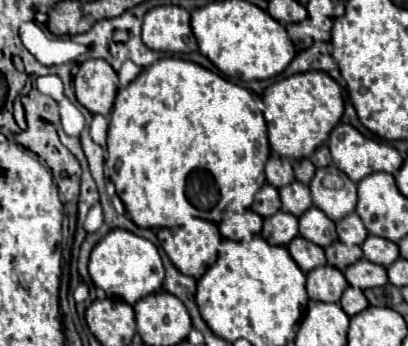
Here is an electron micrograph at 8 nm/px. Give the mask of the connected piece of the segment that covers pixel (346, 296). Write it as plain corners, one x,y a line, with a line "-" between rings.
347,287
347,289
345,289
345,293
341,295
339,305
343,307
343,311
345,311
349,317
353,317
353,315
357,315
359,311
363,311
369,303
367,303
367,299
365,299
365,295
363,295
363,291
361,291
361,289

